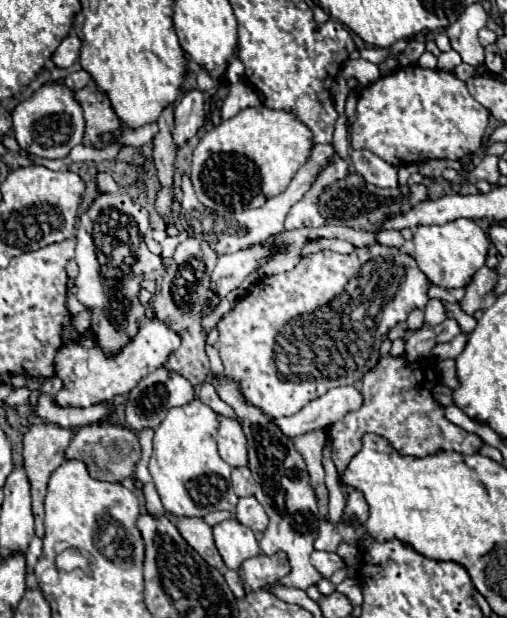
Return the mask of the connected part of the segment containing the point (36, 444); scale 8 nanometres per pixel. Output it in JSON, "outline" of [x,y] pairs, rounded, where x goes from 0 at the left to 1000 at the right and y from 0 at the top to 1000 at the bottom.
{"outline":[[[65,688],[45,710],[45,756],[53,765],[53,775],[61,782],[61,814],[65,814],[65,833],[69,833],[69,866],[85,872],[85,807],[93,798],[93,778],[101,765],[128,746],[128,727],[136,723],[140,697],[105,691],[105,688]]]}

